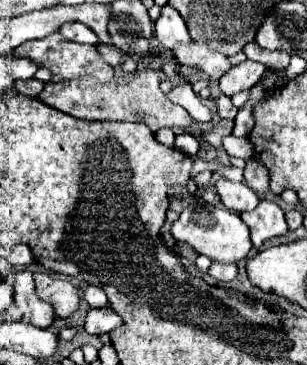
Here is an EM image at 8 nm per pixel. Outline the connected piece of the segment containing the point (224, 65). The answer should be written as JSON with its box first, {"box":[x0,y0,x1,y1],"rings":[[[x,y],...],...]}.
{"box":[174,42,232,80],"rings":[[[192,42],[192,46],[180,46],[178,50],[174,50],[174,56],[180,64],[204,70],[212,80],[222,78],[232,68],[232,64],[224,54],[210,50],[206,44],[200,42]]]}

